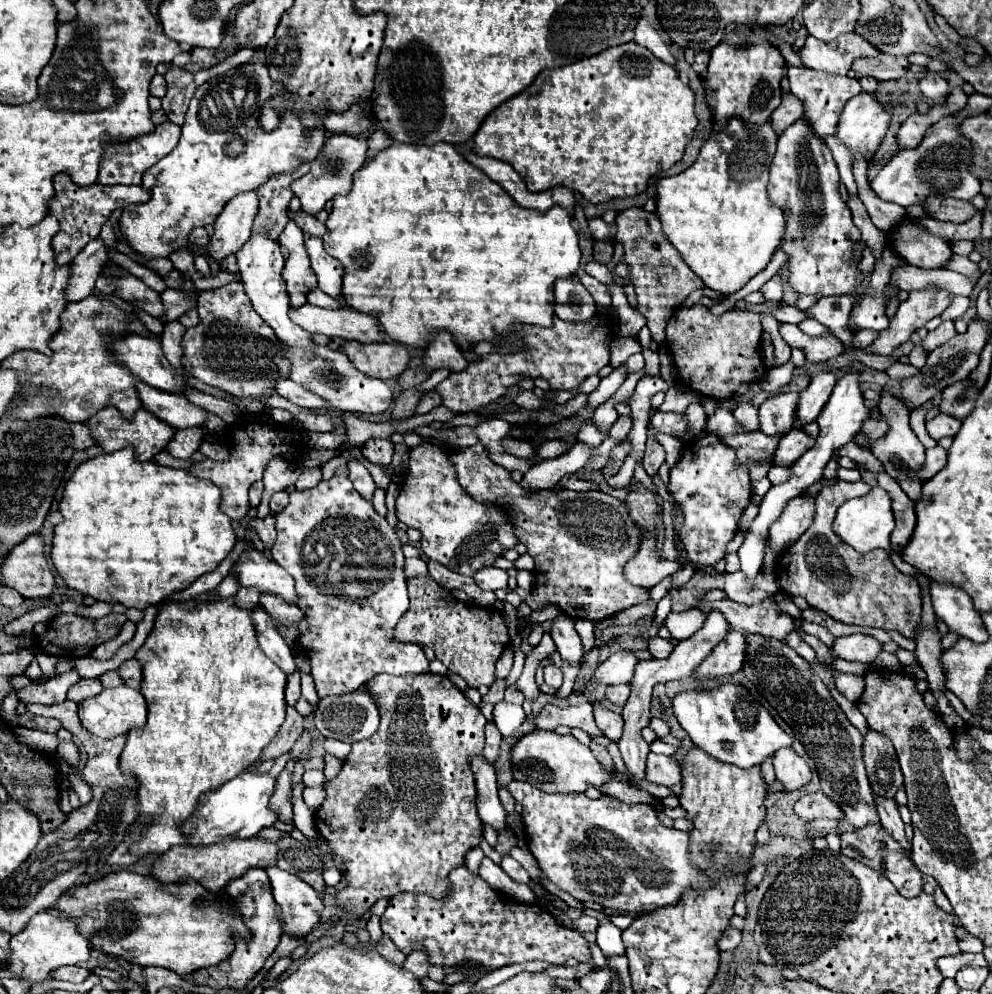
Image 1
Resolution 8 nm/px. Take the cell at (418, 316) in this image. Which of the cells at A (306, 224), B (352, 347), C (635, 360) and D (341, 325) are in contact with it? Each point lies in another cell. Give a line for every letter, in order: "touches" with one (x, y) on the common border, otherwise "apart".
A: touches (327, 230)
B: touches (398, 342)
C: apart
D: touches (374, 314)

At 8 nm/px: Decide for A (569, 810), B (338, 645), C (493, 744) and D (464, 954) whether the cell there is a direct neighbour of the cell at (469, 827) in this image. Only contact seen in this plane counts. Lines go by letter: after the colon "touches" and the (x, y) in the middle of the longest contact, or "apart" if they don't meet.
A: apart
B: touches (394, 674)
C: touches (485, 738)
D: touches (430, 894)

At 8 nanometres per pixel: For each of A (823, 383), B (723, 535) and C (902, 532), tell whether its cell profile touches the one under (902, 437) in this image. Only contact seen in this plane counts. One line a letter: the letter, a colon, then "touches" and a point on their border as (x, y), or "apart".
A: apart
B: apart
C: touches (900, 487)

